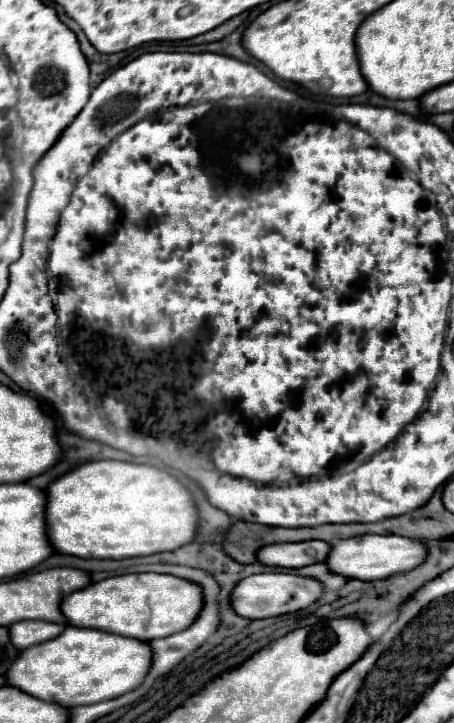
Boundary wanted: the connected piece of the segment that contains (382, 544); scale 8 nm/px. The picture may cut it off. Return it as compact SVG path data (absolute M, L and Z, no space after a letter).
M367 534L367 536L355 536L355 538L345 538L339 540L335 544L331 544L331 552L327 554L327 560L323 564L327 564L329 572L345 576L345 578L357 578L357 580L379 580L379 578L387 578L395 572L409 572L411 568L419 566L427 556L427 550L421 542L411 540L411 538L403 538L403 536L381 536L381 534Z

